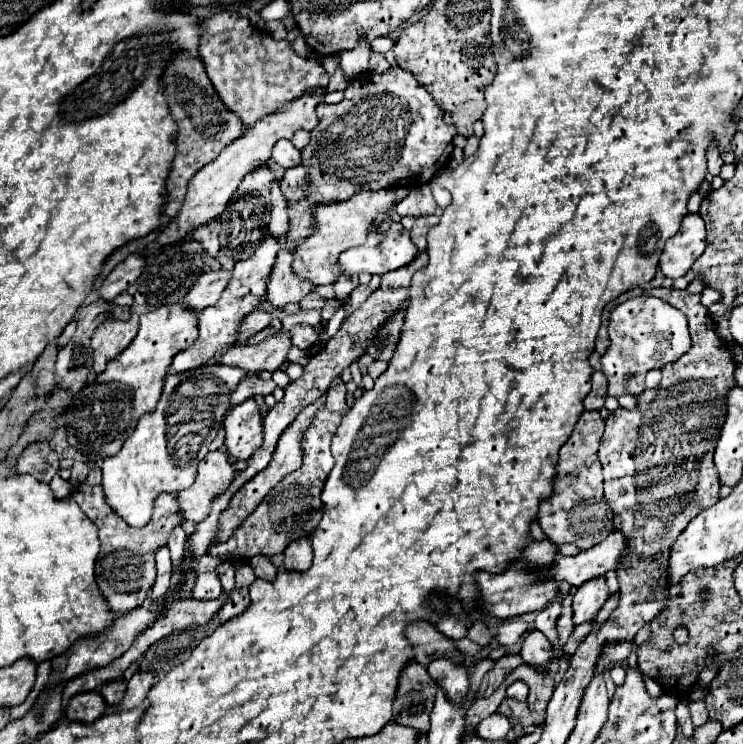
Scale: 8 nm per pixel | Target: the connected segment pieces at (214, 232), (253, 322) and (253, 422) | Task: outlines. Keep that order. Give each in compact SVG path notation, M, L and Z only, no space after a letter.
M214 219L214 221L210 221L208 225L194 229L190 237L206 247L206 255L208 255L208 257L214 257L214 259L216 259L216 257L218 257L218 251L220 251L218 235L220 235L220 223Z
M257 309L254 313L250 313L244 323L242 323L242 329L240 329L240 339L238 339L238 345L244 345L248 337L253 336L257 331L261 331L266 327L269 327L272 321L270 313Z
M250 397L234 407L224 421L224 429L224 445L230 455L234 459L250 459L250 455L262 445L262 415L256 401Z

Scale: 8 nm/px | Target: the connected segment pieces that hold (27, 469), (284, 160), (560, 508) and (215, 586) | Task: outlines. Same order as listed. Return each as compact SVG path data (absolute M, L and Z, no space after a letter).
M46 441L28 445L16 463L18 475L32 475L40 483L50 483L58 469L58 455L54 449L50 449Z
M282 139L282 141L278 141L278 143L274 145L274 149L272 149L272 159L274 159L278 165L282 165L284 169L288 169L288 167L298 167L298 163L300 163L300 151L298 151L290 141Z
M584 411L572 437L560 449L558 475L554 479L554 493L540 503L538 523L544 535L556 545L574 543L578 549L590 549L614 531L614 511L604 499L602 465L598 461L598 447L604 433L604 419L598 411Z
M204 573L198 575L194 585L194 599L218 599L222 595L222 585L218 573Z

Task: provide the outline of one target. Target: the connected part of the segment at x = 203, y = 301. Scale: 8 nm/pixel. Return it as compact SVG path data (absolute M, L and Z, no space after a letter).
M224 269L202 273L196 279L194 287L188 291L188 295L184 297L184 303L194 311L202 311L202 309L214 305L220 299L222 291L228 287L230 275L232 275L232 271L224 271Z

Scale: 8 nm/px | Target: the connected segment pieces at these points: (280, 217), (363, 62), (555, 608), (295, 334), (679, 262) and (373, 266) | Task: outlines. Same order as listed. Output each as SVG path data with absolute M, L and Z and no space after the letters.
M274 183L272 185L272 221L268 225L268 231L276 237L282 237L286 235L286 229L288 229L288 205L284 201L284 195L280 191L280 185Z
M360 33L360 37L362 37L360 47L354 47L354 49L340 53L340 65L348 77L358 77L358 75L368 71L368 59L370 59L372 49L364 41L364 33Z
M558 593L558 595L556 595L556 599L554 599L552 603L548 603L548 607L546 607L546 609L542 609L542 611L538 611L538 613L536 613L538 617L536 617L536 621L534 621L534 627L536 627L538 631L542 631L542 633L550 639L550 643L552 643L552 645L558 645L556 621L558 621L558 617L560 617L560 613L562 613L560 599L562 599L562 595Z
M296 325L290 329L290 339L292 339L292 345L300 347L300 349L310 349L316 339L318 339L318 333L312 325Z
M686 215L680 231L666 241L666 247L660 257L660 271L670 279L686 275L694 259L702 255L704 247L706 247L706 227L702 223L702 217Z
M382 217L374 223L364 245L346 249L340 255L340 269L344 271L344 275L358 275L362 271L366 271L370 275L384 275L388 271L394 271L394 269L404 267L406 263L414 261L418 253L420 253L418 247L410 241L410 233L402 227L402 223L394 223L390 217Z

